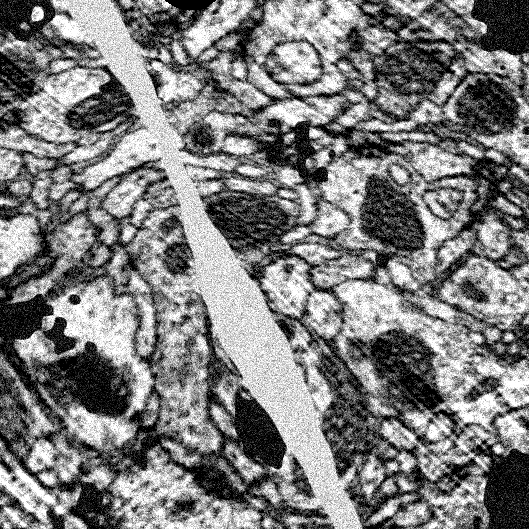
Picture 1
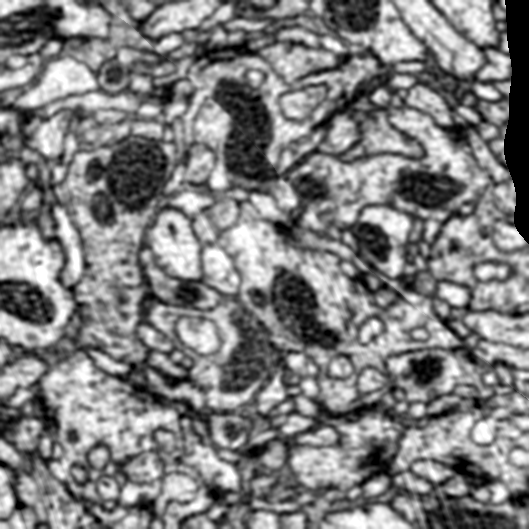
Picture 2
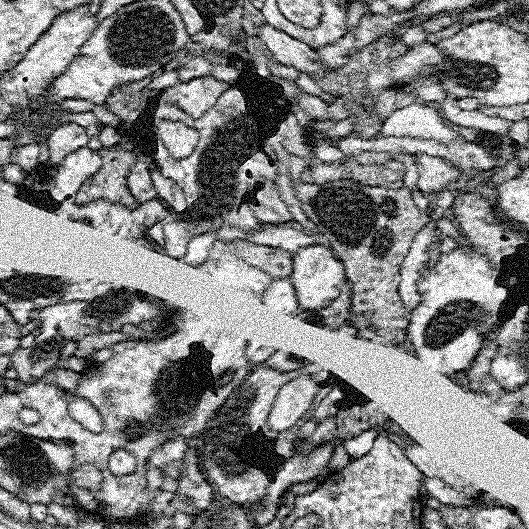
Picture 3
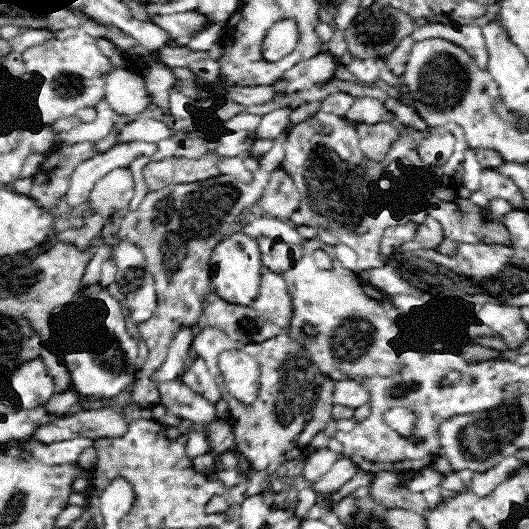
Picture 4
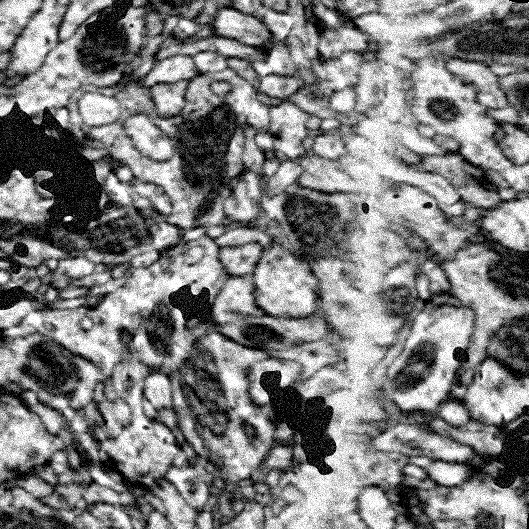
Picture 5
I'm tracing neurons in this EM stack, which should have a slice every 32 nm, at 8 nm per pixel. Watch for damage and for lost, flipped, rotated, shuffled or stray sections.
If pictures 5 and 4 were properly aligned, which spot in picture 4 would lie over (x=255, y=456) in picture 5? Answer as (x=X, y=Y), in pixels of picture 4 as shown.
(x=250, y=452)

